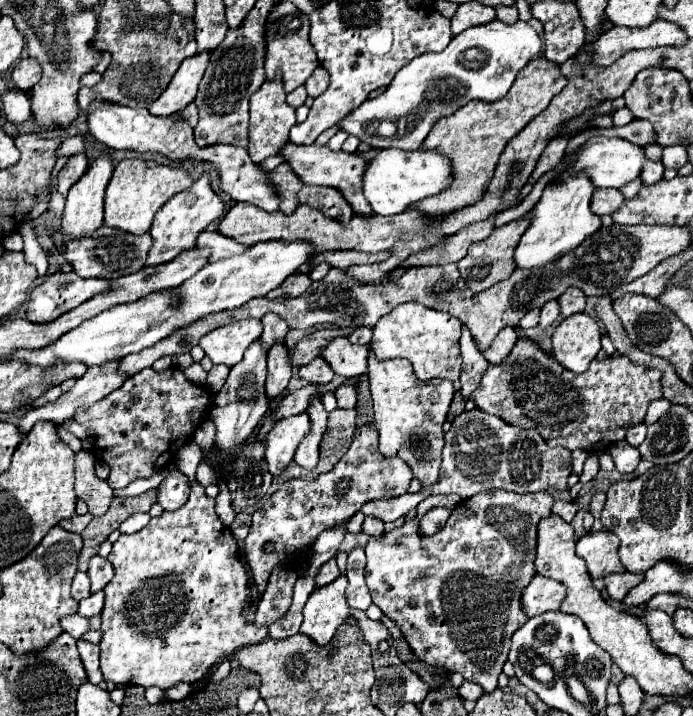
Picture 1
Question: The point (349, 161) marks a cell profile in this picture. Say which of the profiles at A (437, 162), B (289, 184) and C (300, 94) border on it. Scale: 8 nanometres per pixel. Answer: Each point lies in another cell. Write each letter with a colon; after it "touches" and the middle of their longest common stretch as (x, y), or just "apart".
A: touches (362, 189)
B: touches (295, 172)
C: apart

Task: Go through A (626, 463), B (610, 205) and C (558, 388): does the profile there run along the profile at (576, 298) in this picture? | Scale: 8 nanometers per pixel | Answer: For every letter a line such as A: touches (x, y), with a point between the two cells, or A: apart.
A: apart
B: apart
C: apart

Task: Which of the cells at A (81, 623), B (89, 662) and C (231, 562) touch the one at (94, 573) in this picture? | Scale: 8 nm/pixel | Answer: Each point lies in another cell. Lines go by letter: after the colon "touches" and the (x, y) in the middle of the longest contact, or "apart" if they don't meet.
A: apart
B: apart
C: touches (112, 573)

